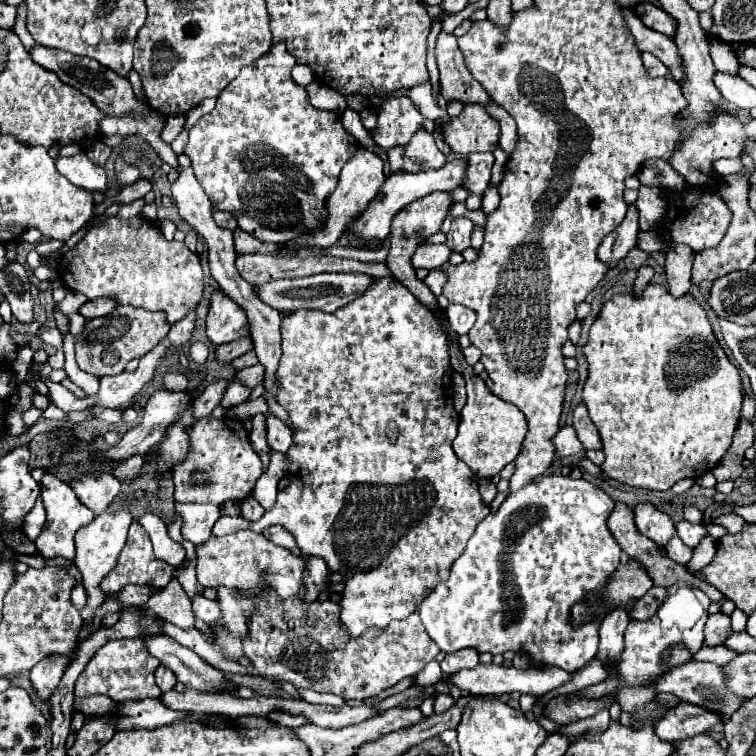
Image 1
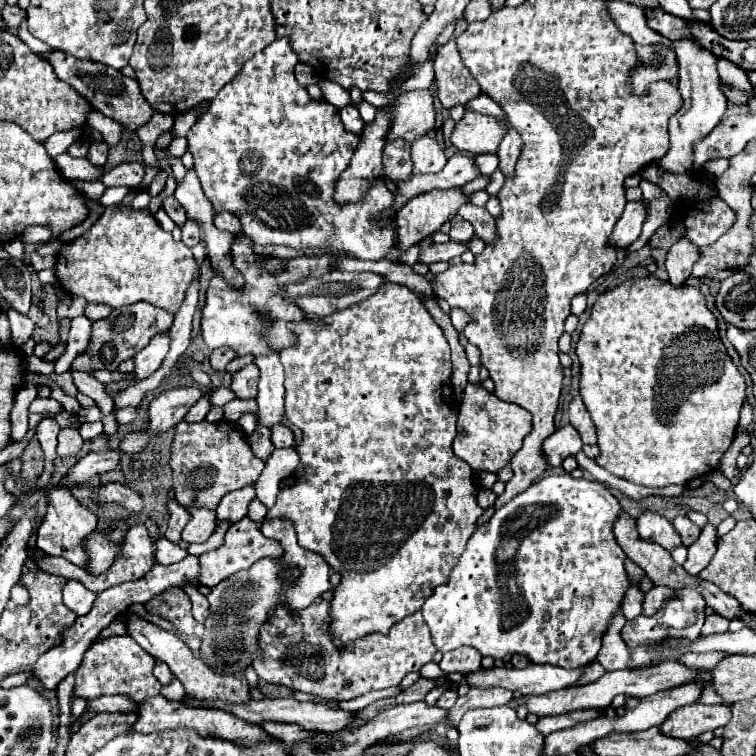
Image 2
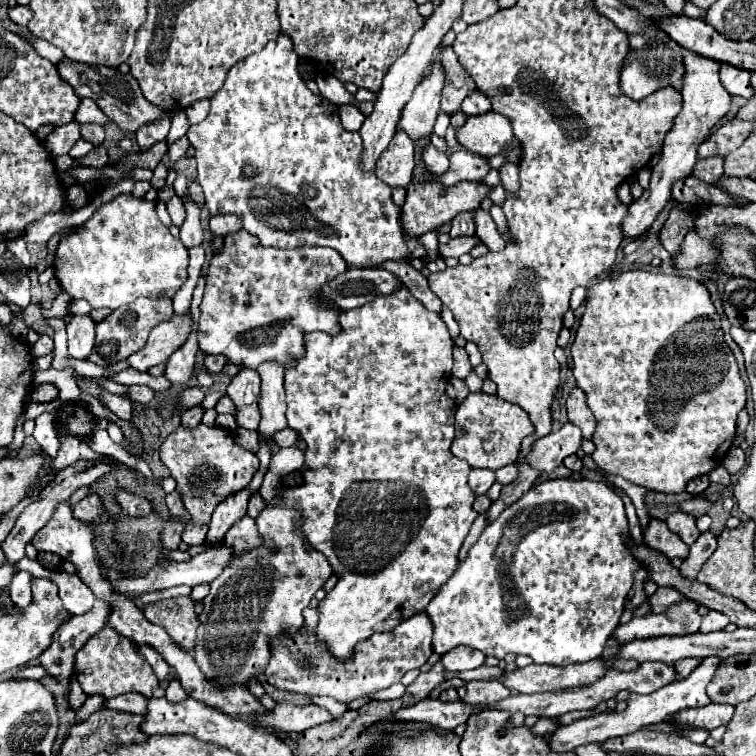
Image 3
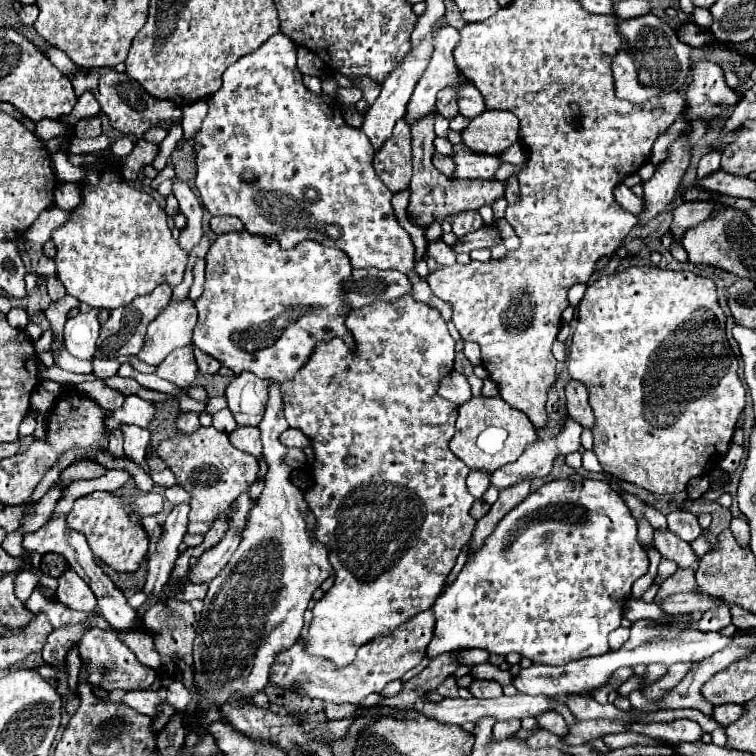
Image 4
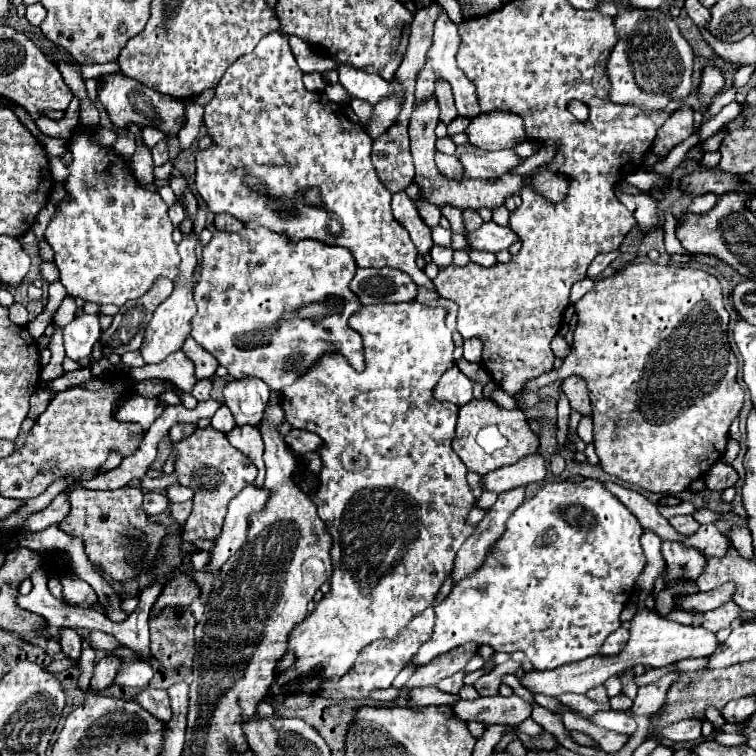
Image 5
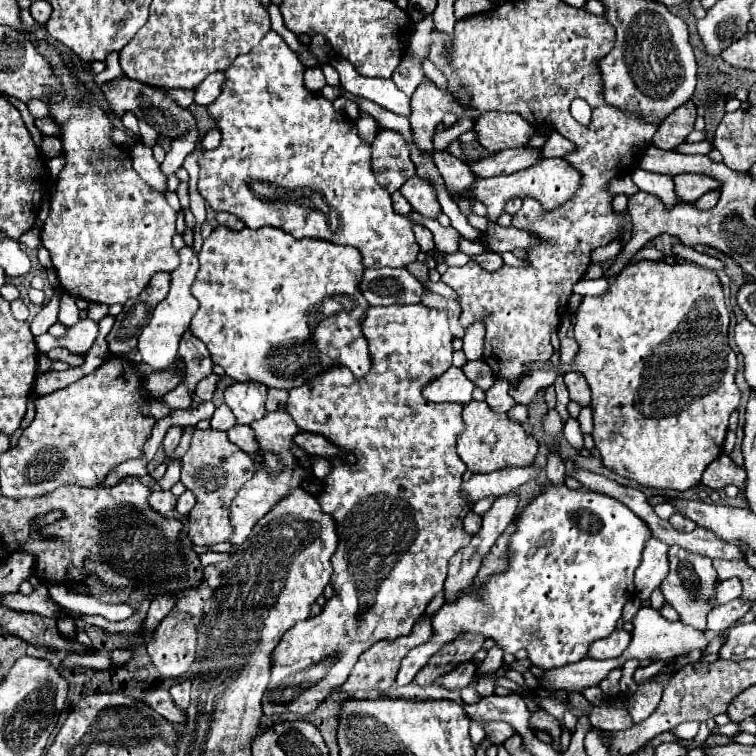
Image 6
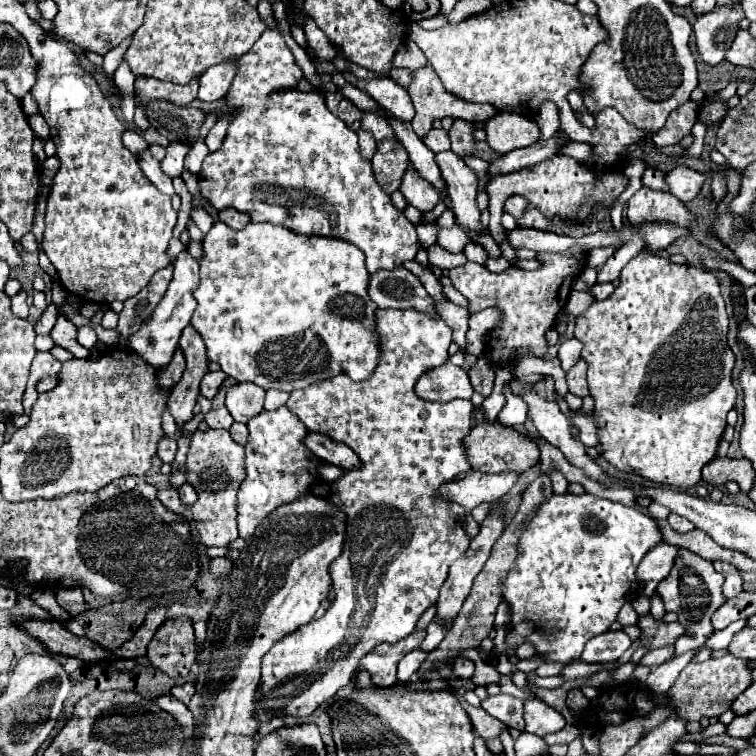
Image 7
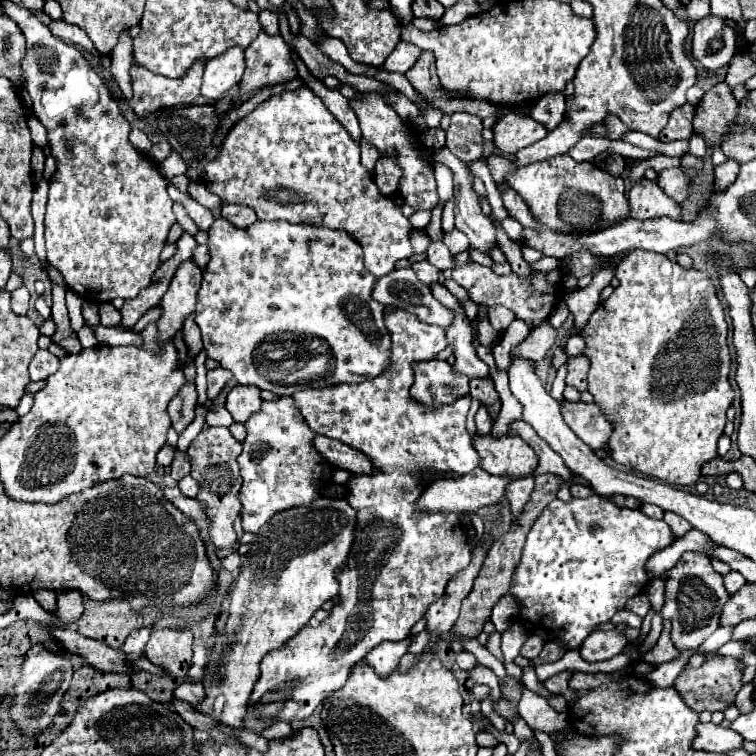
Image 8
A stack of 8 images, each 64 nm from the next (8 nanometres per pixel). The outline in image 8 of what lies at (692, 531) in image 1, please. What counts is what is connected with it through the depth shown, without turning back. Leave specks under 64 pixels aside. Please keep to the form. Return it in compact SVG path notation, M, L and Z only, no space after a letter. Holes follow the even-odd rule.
M666 512L664 514L664 522L672 528L672 532L676 536L684 536L688 530L692 530L692 526L684 518L680 518L678 514L674 514L674 512Z

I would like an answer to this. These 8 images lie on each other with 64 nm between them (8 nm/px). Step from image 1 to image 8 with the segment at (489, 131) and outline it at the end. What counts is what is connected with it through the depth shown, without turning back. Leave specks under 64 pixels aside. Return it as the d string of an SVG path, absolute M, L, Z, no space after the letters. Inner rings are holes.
M512 110L496 118L492 132L494 132L496 148L506 154L514 154L520 148L526 148L542 140L548 134L546 128L538 124L532 116L522 112L512 112Z

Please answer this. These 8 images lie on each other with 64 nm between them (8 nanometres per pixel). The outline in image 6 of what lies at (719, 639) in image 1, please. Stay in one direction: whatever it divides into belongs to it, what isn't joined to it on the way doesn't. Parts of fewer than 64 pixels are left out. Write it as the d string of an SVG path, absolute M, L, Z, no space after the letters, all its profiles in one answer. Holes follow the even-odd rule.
M736 598L724 606L712 608L712 612L708 612L708 630L720 634L724 630L728 630L730 626L734 626L746 612L750 610L750 604Z

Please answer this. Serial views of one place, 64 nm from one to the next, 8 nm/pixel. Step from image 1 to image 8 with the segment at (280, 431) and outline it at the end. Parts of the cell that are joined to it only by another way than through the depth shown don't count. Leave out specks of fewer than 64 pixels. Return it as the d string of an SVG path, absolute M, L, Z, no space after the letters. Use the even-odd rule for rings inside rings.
M314 436L314 444L312 444L332 466L348 470L352 474L372 474L372 462L358 450L342 444L340 440L332 440L326 436Z

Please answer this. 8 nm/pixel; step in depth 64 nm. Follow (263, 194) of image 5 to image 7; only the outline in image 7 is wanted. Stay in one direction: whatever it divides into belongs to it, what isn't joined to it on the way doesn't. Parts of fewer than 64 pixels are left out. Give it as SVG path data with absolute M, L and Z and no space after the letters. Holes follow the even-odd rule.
M276 28L266 30L260 40L254 44L252 50L248 50L244 56L240 56L240 60L236 60L238 72L226 92L226 106L228 112L232 114L232 122L228 126L226 138L220 146L220 150L210 152L204 162L202 162L202 172L198 176L198 184L200 184L200 194L204 198L210 200L212 208L216 210L224 210L224 208L236 208L238 212L244 212L250 216L250 222L272 222L272 224L284 224L284 228L292 228L292 232L296 234L318 234L318 236L332 236L332 238L340 238L346 240L350 244L356 244L364 254L366 254L366 268L368 272L378 272L382 268L392 270L396 266L402 266L406 260L414 260L416 252L420 250L418 238L416 238L416 226L404 216L404 212L396 210L390 196L378 186L378 182L374 180L374 172L368 160L362 160L360 156L360 146L358 146L358 136L352 128L348 128L338 116L334 116L328 108L326 108L326 100L322 94L316 92L300 92L296 86L298 82L304 78L301 68L296 64L290 48L286 46L282 34ZM444 286L443 292L445 296L453 303L462 306L468 310L468 300L452 286Z

